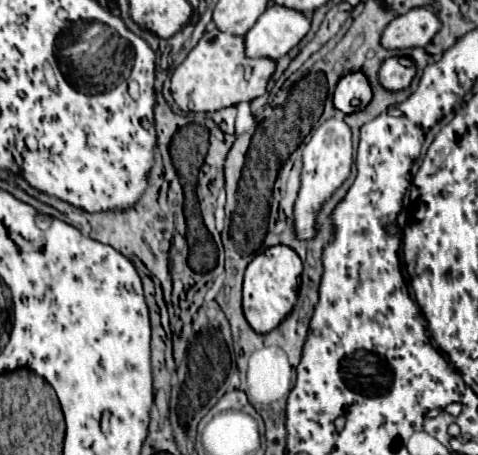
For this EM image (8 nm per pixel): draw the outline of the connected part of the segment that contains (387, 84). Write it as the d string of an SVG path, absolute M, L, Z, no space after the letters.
M390 57L382 63L378 77L380 77L380 85L386 91L402 91L414 79L414 65L412 67L402 67L396 57Z

